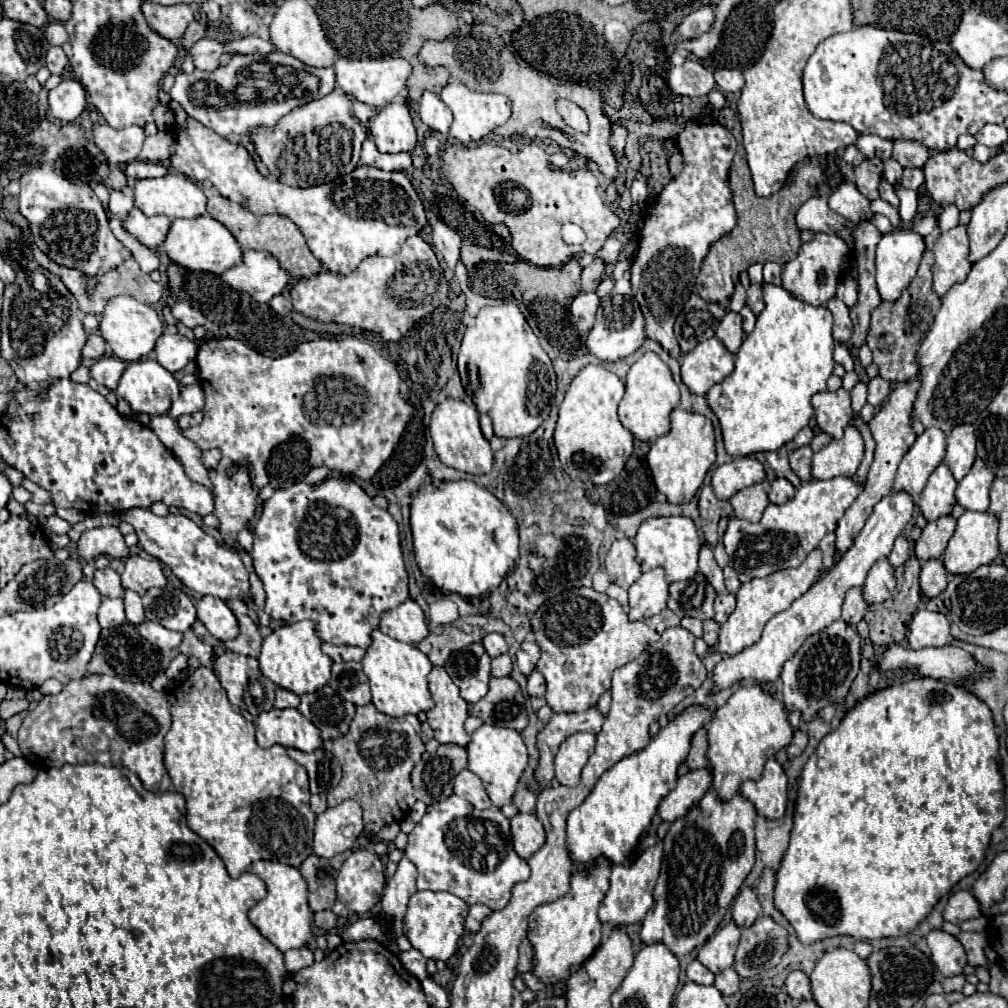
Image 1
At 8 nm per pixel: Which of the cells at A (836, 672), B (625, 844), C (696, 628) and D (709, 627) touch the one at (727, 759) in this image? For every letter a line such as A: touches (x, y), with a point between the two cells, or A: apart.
A: touches (784, 703)
B: touches (711, 718)
C: apart
D: apart

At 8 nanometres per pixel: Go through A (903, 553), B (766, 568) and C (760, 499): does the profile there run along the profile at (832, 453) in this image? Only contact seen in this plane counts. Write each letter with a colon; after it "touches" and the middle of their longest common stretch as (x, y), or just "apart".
A: apart
B: touches (832, 477)
C: apart

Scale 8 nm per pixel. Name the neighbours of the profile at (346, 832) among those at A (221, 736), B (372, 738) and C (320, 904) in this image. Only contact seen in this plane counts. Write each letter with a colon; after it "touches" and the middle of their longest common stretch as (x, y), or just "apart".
A: touches (314, 826)
B: touches (357, 803)
C: touches (330, 857)

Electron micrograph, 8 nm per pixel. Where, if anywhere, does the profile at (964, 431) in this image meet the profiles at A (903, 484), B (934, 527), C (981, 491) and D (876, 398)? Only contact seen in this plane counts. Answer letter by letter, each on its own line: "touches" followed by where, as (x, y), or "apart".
A: touches (945, 447)
B: apart
C: touches (968, 471)
D: apart

